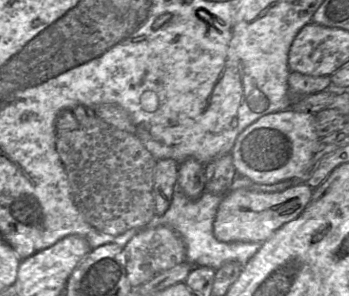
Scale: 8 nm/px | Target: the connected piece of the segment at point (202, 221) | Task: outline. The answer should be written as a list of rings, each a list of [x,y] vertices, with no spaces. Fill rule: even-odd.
[[[176,186],[168,210],[163,215],[155,215],[146,227],[169,226],[174,229],[185,243],[187,262],[194,267],[205,266],[217,271],[222,265],[230,261],[237,261],[244,266],[258,252],[263,243],[225,243],[215,238],[213,224],[222,197],[223,195],[215,195],[204,190],[198,199],[191,199]]]

